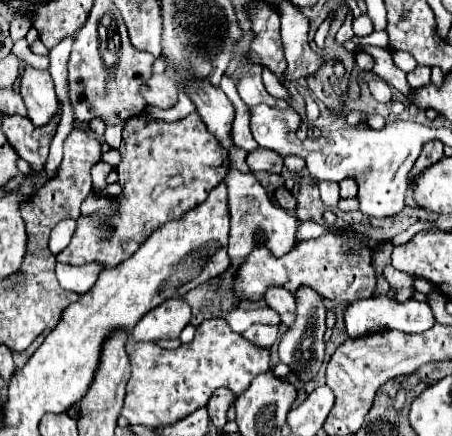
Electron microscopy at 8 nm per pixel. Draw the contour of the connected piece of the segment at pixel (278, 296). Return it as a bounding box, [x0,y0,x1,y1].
[265,287,297,327]

